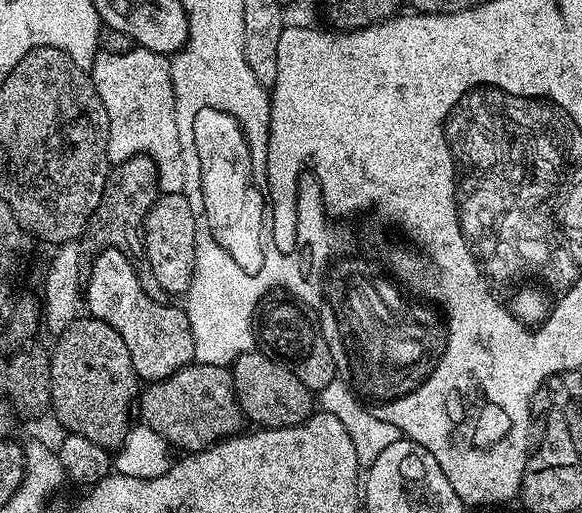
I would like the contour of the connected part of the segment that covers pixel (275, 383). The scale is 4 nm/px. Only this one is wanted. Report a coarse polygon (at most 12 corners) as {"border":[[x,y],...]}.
{"border":[[265,351],[232,362],[243,418],[304,423],[315,394]]}

